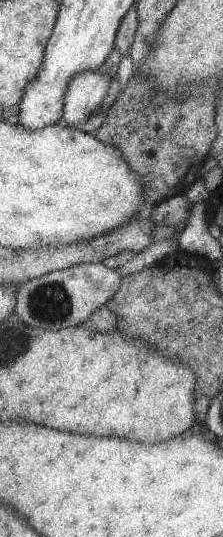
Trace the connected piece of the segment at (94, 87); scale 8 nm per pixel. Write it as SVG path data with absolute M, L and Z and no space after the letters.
M98 69L79 73L67 87L64 96L62 123L76 128L84 125L100 107L111 80Z

